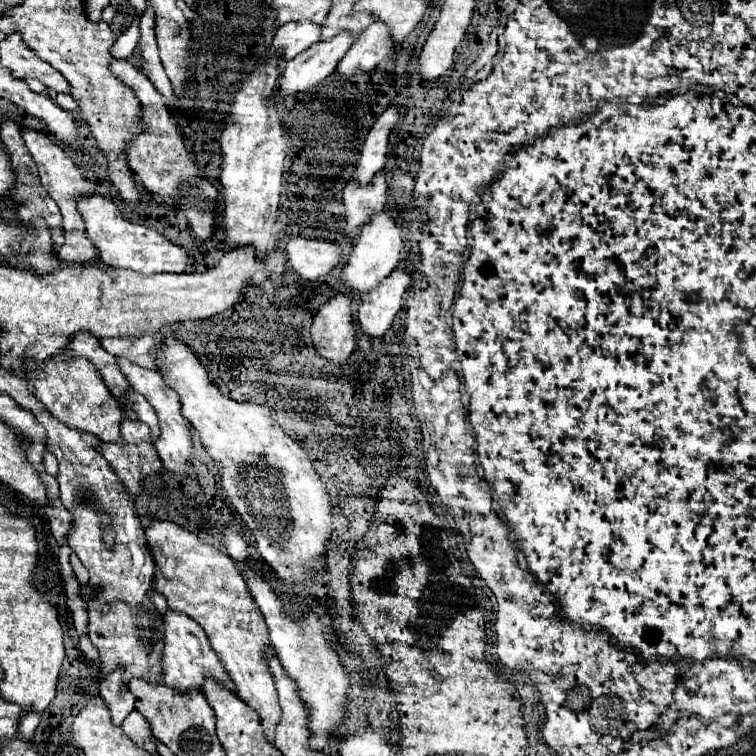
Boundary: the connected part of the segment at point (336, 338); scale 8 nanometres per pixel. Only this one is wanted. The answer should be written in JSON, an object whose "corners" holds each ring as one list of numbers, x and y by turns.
{"corners":[[352,294,332,296,314,316,312,340,318,354,334,364,344,364,356,348,356,324,352,316]]}

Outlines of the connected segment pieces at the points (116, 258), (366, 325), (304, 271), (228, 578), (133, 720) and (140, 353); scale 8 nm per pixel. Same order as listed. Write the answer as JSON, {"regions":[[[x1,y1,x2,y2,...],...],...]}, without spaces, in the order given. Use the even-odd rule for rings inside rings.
{"regions":[[[88,196,80,198,78,210,86,222,86,234,92,242,96,242,96,248,100,252,100,262,112,268,126,268,140,274,158,274,158,272,174,272,182,274,188,272,188,254,184,248,172,244,166,236,142,226,132,224,124,220,116,208,114,202,102,198,102,196]],[[396,266,390,276,386,276,380,286,368,292,358,308,358,322,366,336,384,336,392,326,396,312,402,308,402,296,410,284,410,270,406,266]],[[302,236,290,238,286,244,288,266,304,280,318,280,330,274,340,262,340,248,326,240,308,240]],[[150,522,146,540,156,562,154,588,166,596,172,610,184,612,204,628,212,648,234,680,238,696,258,712,268,742,274,742,274,730,280,722,280,706,272,672,264,662,264,650,270,648,268,626,236,564,216,546,174,522]],[[136,710,124,720,122,730,124,730,124,734,126,734,132,742,136,742,138,746,142,746,146,752,148,752,148,750,150,750,150,752,156,752,156,748,150,746,150,742,148,742,148,746,146,746,146,726,144,726,144,718,142,718,140,714,136,714]],[[140,336,140,338,102,338,102,348,114,356,122,356,138,366,144,366,148,370,160,372,158,364,154,362,152,350,162,344,162,340,158,336]]]}

